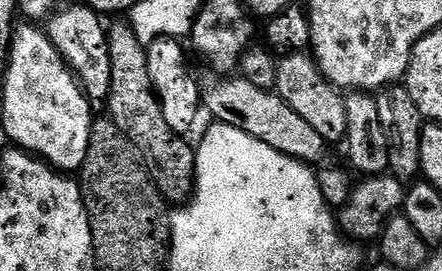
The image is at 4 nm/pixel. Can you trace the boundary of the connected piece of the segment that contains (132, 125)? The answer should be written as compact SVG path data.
M123 22L109 28L109 49L113 70L107 107L129 133L133 145L151 169L166 201L173 206L184 205L192 197L195 187L197 153L194 145L189 145L190 141L186 137L175 134L175 130L167 126L167 118L163 118L161 100L151 82L146 41L137 36L132 26Z

